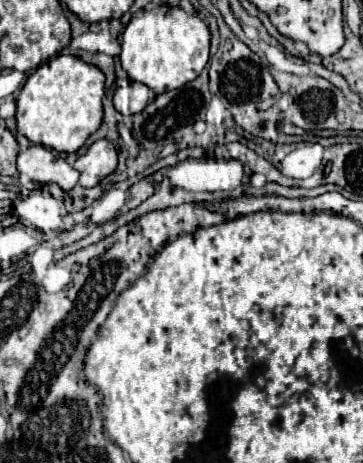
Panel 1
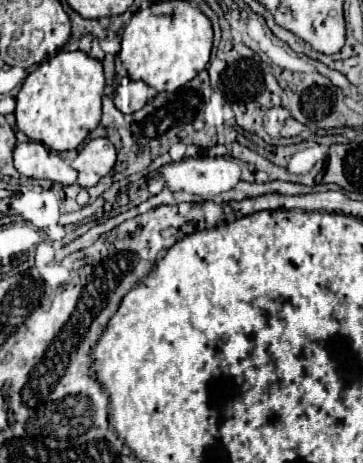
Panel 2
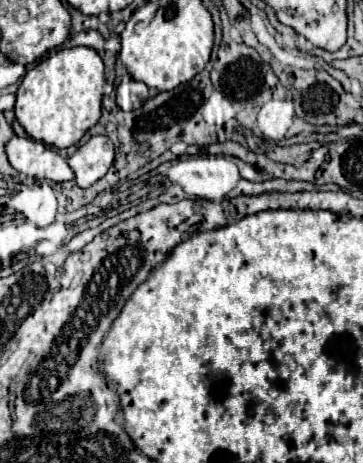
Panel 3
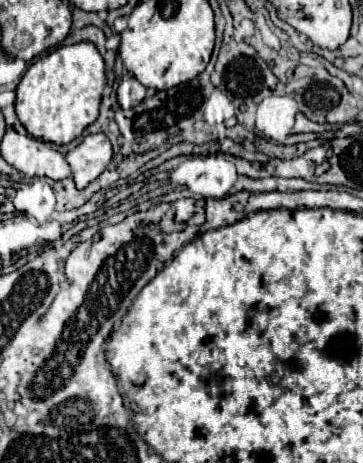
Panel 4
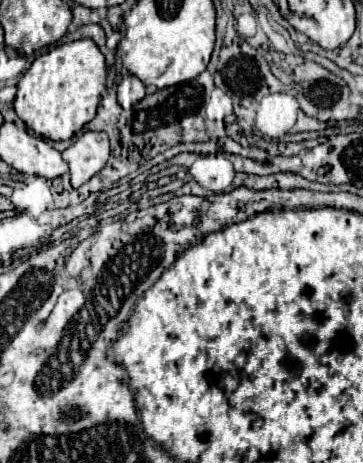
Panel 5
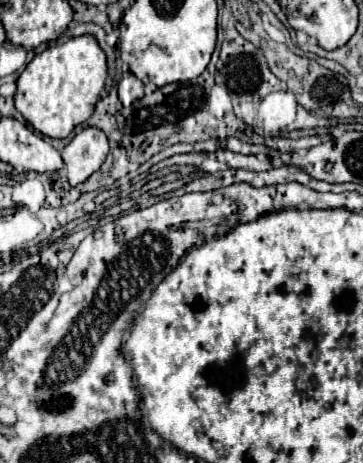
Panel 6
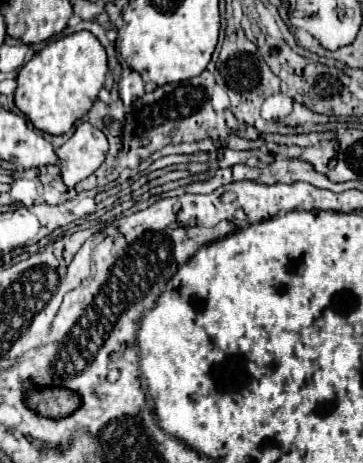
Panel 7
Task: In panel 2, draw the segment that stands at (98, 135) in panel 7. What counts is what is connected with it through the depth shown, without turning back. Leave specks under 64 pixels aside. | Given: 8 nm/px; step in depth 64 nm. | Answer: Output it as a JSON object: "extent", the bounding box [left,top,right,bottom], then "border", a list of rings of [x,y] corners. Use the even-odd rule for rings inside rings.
{"extent":[72,138,116,188],"border":[[[108,138],[90,140],[72,162],[72,168],[78,170],[78,184],[82,188],[90,188],[98,184],[116,164],[116,150]]]}

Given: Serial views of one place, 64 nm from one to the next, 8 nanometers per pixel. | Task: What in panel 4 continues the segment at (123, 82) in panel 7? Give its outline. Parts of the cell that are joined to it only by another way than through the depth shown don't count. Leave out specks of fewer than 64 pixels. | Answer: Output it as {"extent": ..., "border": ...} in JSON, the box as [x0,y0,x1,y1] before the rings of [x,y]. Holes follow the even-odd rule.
{"extent":[118,76,146,110],"border":[[[124,76],[118,86],[118,104],[124,110],[128,110],[140,104],[144,98],[146,98],[146,88],[134,76]]]}

